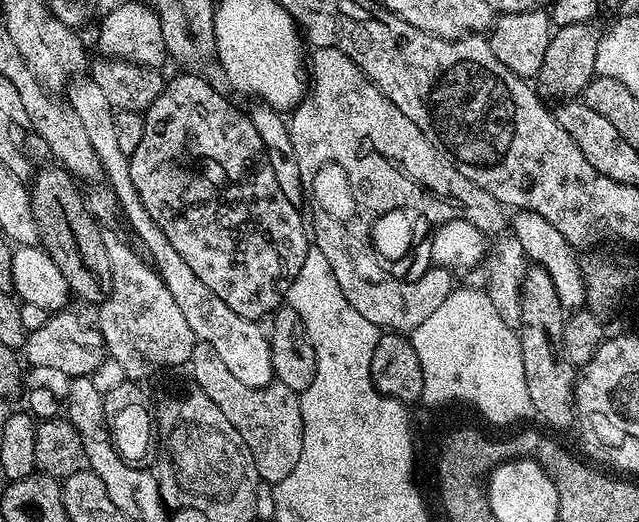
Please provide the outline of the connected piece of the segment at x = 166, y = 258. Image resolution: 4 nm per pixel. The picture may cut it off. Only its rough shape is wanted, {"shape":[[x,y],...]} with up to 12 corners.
{"shape":[[92,79],[68,90],[138,239],[198,340],[256,389],[271,341],[183,263],[131,183],[115,110]]}

